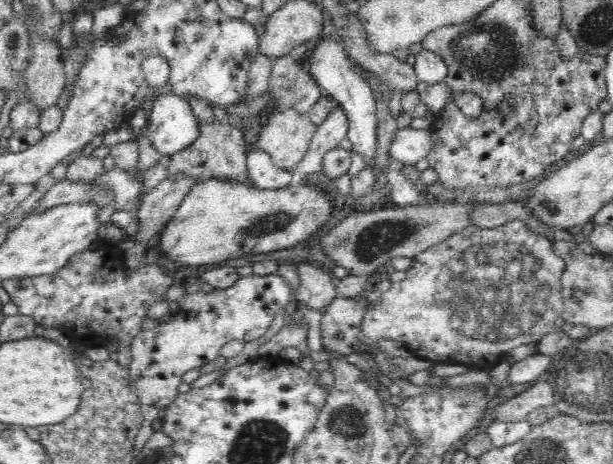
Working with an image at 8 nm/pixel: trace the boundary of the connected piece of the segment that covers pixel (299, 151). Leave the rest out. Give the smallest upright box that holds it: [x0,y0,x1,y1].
[257,108,317,170]

